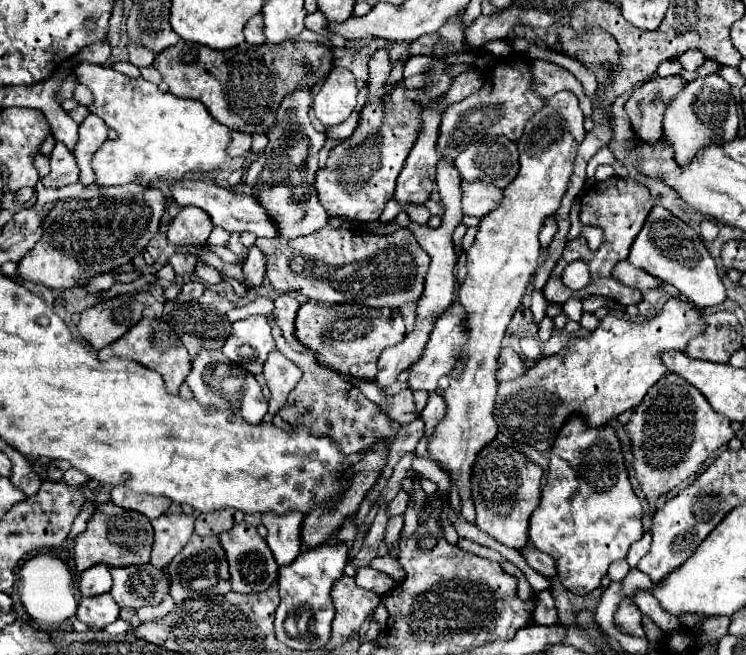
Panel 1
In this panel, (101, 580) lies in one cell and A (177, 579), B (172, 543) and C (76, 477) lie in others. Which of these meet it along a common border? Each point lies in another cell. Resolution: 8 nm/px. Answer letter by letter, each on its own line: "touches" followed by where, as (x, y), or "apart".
A: apart
B: apart
C: apart

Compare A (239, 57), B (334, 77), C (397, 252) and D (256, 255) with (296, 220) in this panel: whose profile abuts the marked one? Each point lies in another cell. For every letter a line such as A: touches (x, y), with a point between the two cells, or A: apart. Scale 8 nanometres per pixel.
A: touches (282, 100)
B: touches (314, 96)
C: touches (302, 234)
D: apart

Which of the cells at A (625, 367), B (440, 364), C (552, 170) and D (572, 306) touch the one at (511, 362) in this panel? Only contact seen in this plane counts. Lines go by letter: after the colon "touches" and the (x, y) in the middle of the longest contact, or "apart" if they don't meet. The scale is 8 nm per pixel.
A: touches (515, 377)
B: apart
C: touches (497, 365)
D: apart

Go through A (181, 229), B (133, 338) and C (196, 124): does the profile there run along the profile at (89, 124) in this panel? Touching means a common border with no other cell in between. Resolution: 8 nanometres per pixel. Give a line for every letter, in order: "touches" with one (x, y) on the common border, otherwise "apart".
A: apart
B: apart
C: touches (92, 158)

